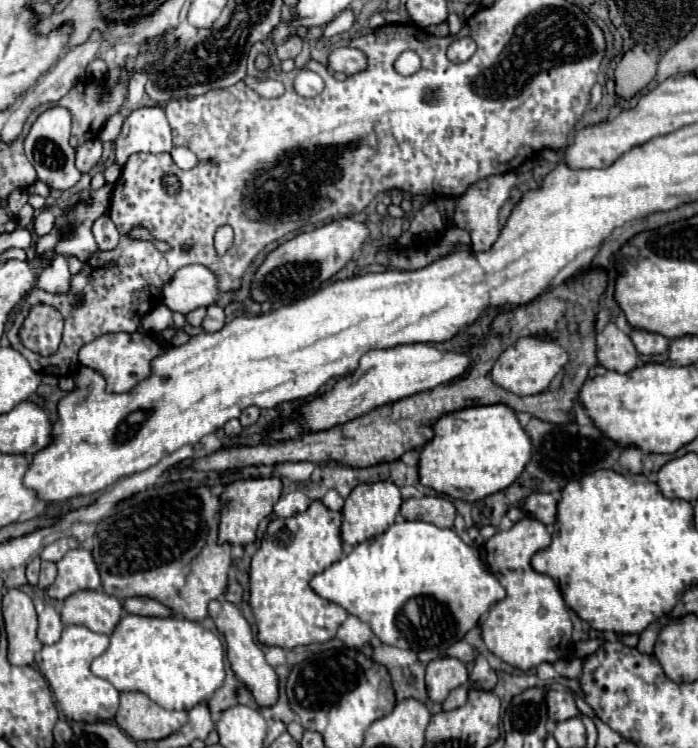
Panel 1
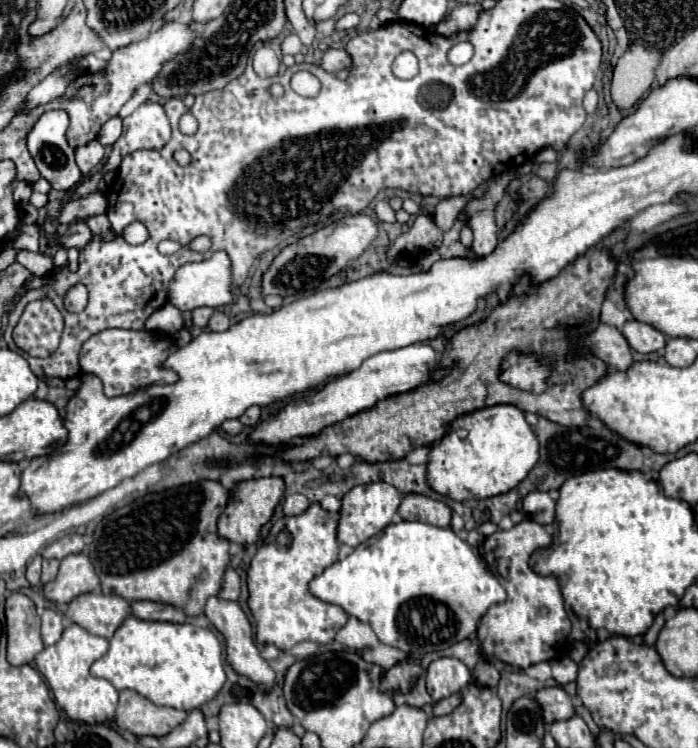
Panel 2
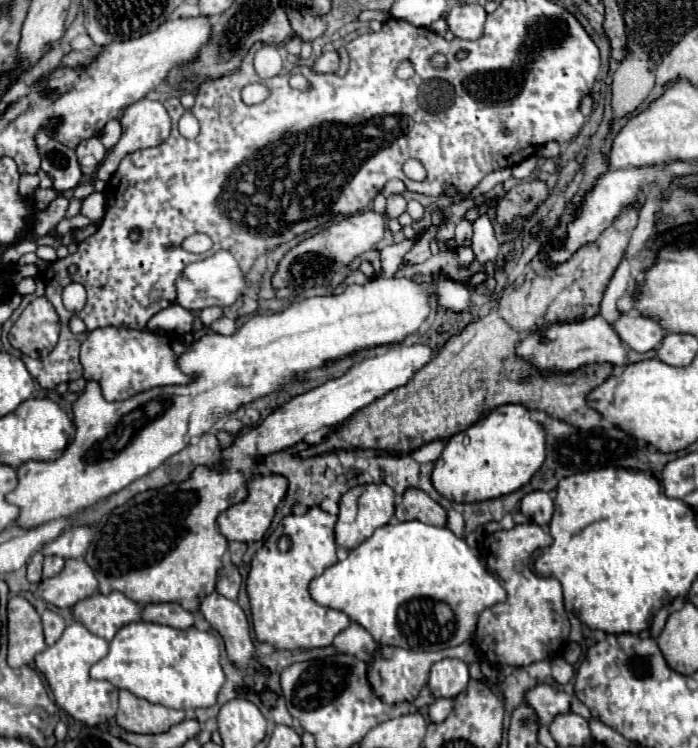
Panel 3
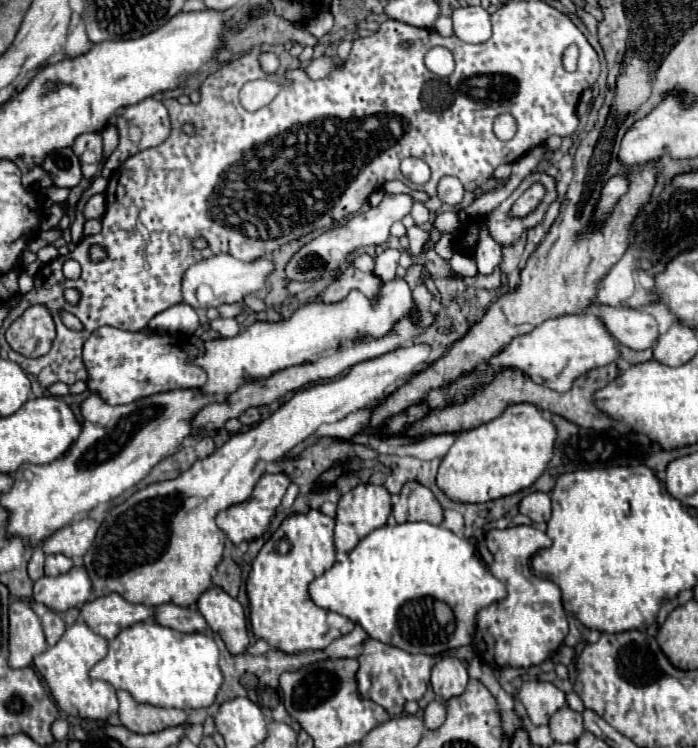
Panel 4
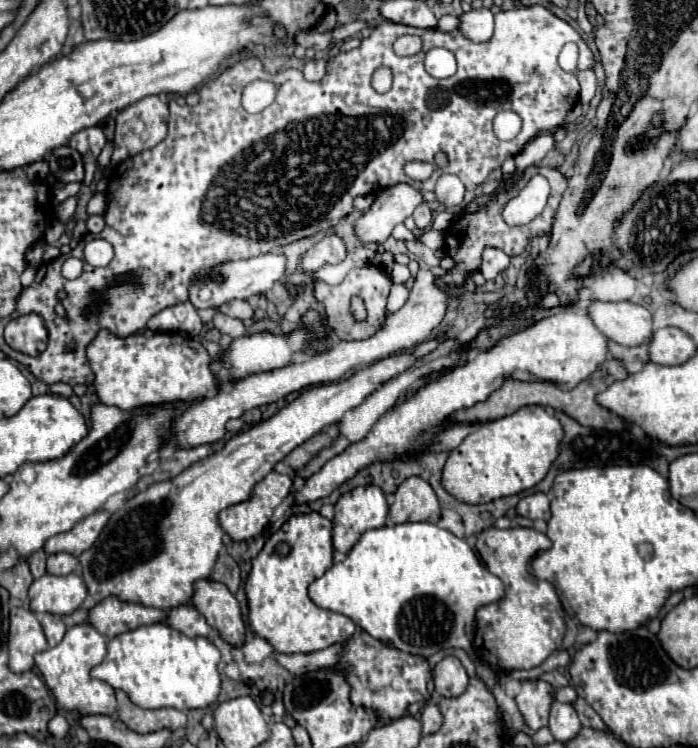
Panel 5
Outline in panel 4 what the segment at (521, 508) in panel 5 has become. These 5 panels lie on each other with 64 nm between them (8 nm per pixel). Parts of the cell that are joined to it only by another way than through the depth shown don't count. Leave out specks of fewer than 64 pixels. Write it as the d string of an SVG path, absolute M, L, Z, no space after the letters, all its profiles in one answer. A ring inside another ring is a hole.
M532 492L520 500L520 512L532 522L548 522L550 510L550 496L546 492Z

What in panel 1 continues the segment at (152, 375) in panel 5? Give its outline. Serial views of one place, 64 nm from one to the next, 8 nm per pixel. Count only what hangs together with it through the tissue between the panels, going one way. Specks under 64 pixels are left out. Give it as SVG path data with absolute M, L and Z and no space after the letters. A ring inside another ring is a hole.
M134 332L134 334L104 334L92 342L88 342L78 358L82 366L94 368L100 374L104 374L108 382L108 392L128 392L132 390L140 380L150 376L150 362L160 352L164 352L162 344L148 332Z

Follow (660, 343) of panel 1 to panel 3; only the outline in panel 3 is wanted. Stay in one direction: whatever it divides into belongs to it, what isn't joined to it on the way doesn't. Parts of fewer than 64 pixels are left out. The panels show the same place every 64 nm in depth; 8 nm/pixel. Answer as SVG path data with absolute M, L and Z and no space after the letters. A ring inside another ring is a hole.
M622 314L622 318L614 324L614 330L622 338L622 342L628 344L636 352L658 350L662 338L664 338L660 324L650 318L644 318L644 316Z

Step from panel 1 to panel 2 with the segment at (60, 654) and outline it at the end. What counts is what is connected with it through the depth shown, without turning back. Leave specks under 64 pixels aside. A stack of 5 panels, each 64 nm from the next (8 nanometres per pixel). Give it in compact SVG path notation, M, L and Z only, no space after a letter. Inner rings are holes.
M70 624L54 646L46 646L36 656L36 668L44 674L52 692L56 692L54 700L66 712L68 718L86 724L100 724L114 718L118 706L118 690L108 680L94 678L90 674L90 666L106 652L108 652L106 638L90 634L78 624Z

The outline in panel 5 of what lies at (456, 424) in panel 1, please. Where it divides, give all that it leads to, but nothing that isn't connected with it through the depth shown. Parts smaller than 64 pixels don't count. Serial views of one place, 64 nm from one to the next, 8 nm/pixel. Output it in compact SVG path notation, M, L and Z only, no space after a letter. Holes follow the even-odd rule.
M522 406L514 414L484 422L470 432L462 444L448 454L442 468L442 486L466 504L484 504L528 490L550 470L562 438L564 430L552 414L542 406Z

